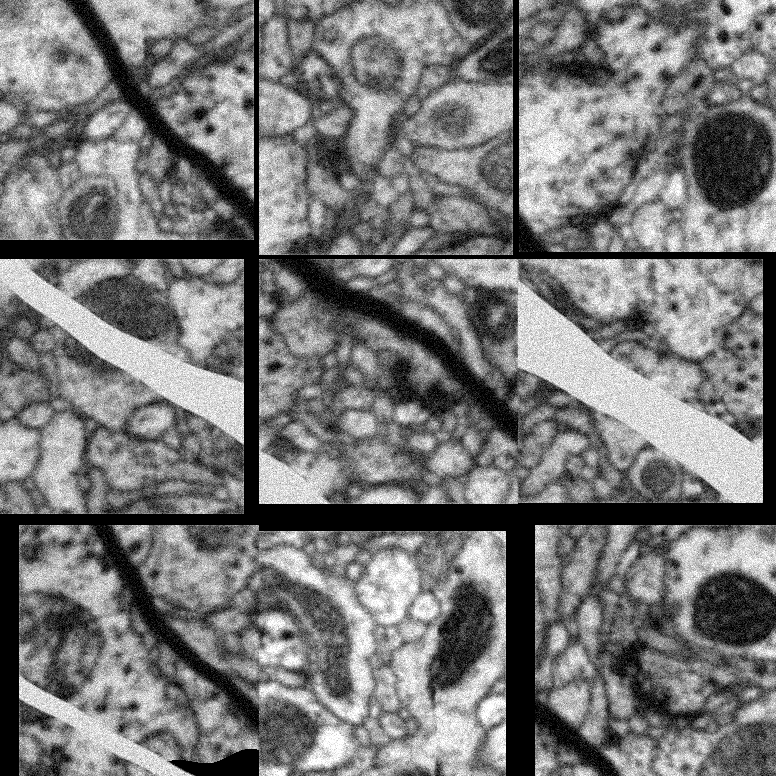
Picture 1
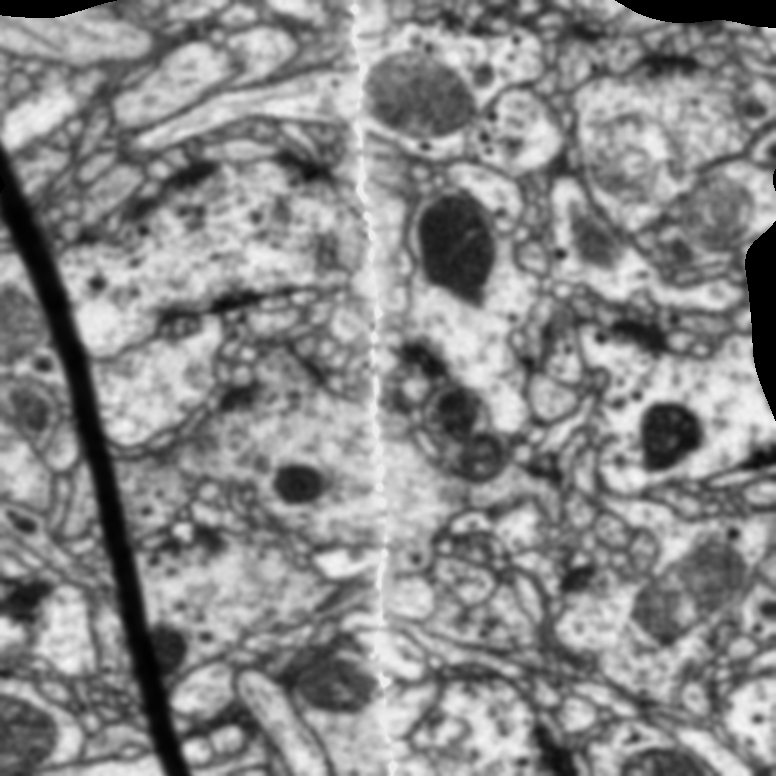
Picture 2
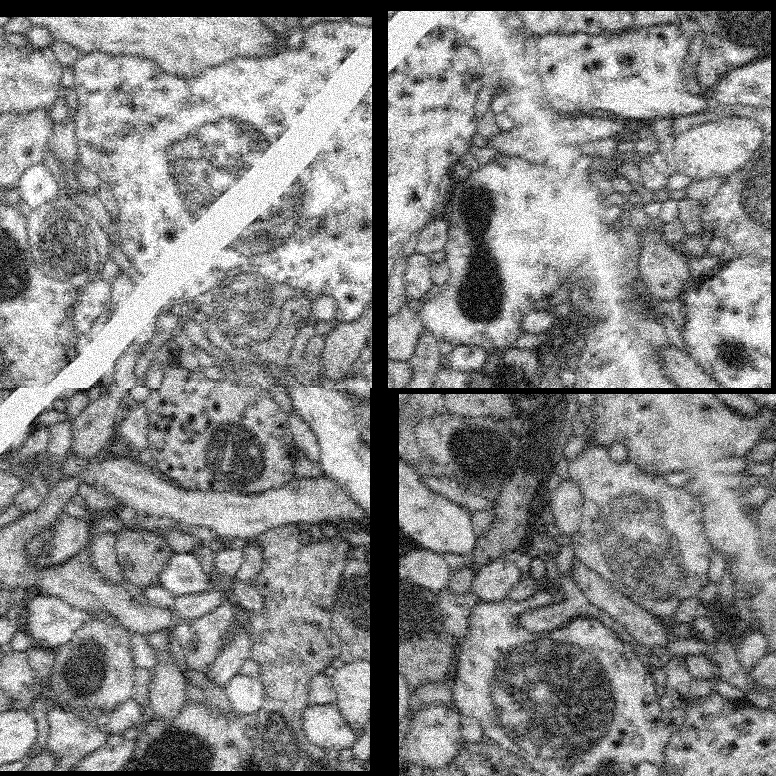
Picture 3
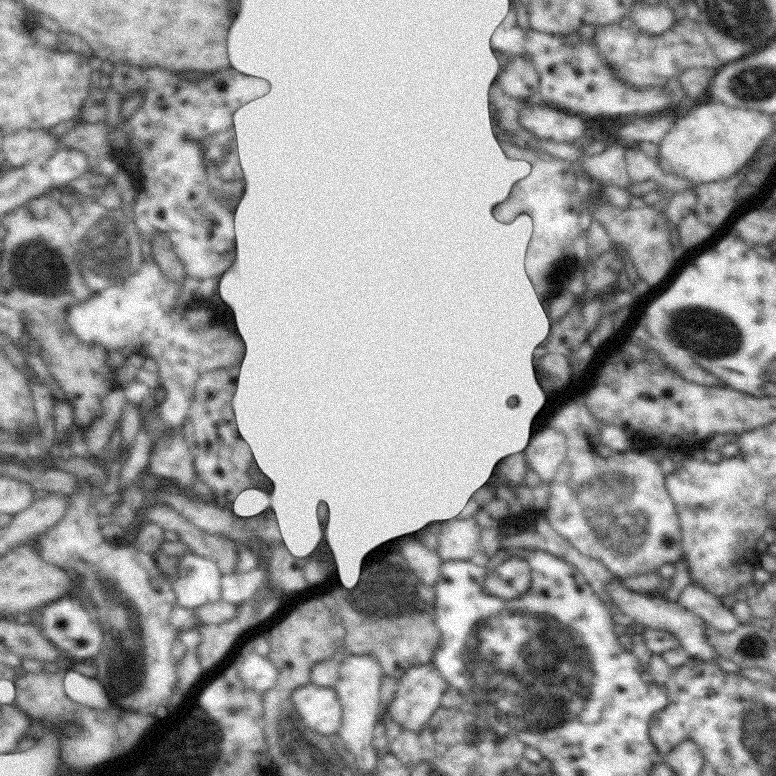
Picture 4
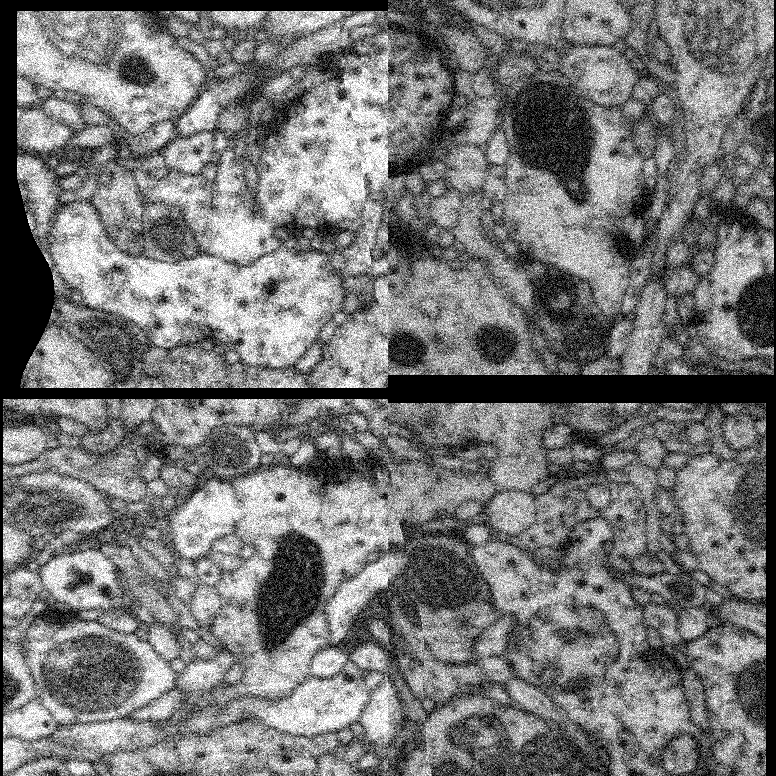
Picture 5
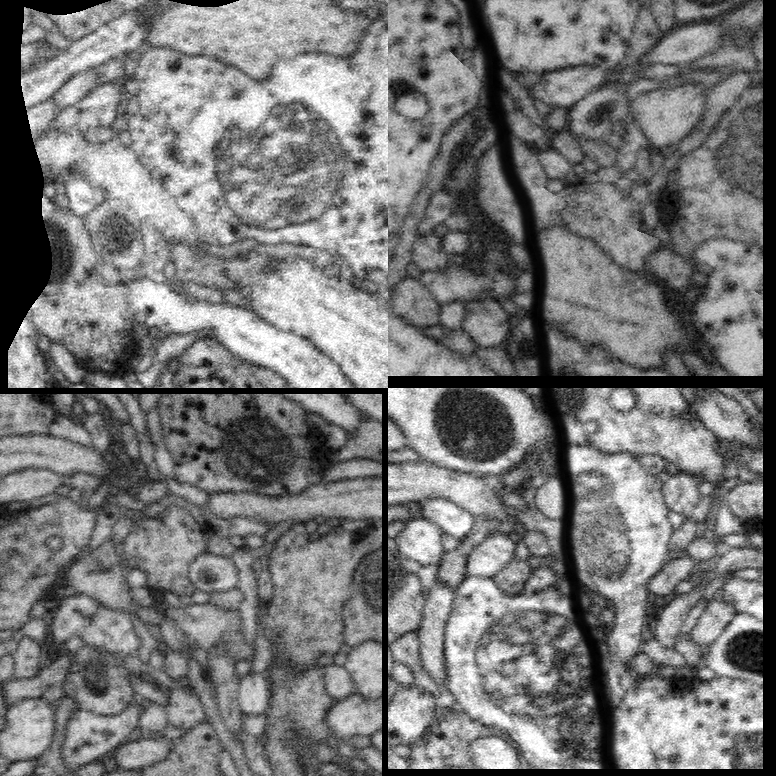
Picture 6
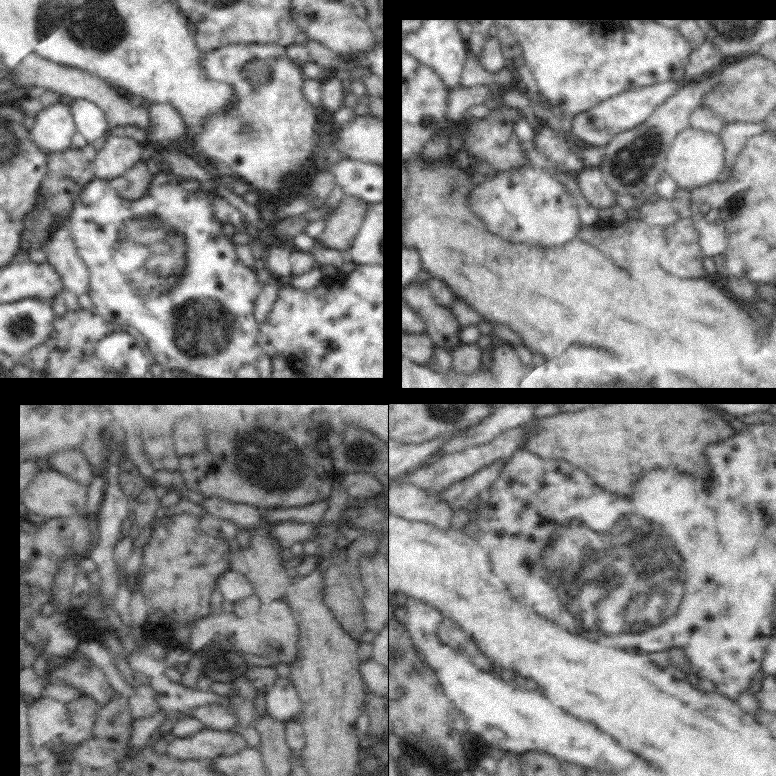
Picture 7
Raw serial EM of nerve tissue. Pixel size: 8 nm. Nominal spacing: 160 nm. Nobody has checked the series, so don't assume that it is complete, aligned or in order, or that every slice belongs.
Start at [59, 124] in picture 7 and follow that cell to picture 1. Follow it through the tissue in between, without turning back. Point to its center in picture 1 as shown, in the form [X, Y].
[85, 273]

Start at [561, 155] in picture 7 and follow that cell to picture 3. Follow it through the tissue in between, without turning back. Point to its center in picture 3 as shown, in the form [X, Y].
[526, 141]

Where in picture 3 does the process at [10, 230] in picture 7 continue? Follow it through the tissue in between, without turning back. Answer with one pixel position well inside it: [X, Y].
[358, 687]

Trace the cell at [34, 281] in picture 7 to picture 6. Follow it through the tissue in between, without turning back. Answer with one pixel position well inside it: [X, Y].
[352, 716]

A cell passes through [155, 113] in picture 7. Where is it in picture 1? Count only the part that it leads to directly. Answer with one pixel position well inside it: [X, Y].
[567, 707]

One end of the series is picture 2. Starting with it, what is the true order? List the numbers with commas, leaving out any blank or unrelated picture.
2, 5, 1, 4, 3, 6, 7

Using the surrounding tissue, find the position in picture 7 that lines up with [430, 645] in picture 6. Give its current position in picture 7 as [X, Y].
[52, 239]

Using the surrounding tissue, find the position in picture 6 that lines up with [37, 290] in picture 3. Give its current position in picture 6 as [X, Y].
[83, 282]

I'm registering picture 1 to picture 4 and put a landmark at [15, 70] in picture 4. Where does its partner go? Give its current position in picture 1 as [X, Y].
[54, 29]

